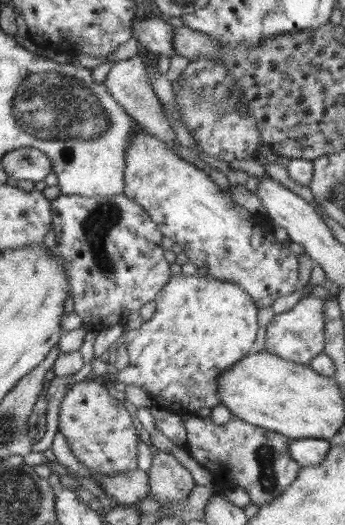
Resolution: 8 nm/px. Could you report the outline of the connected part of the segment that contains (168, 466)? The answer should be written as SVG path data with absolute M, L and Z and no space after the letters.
M159 451L153 456L149 476L149 494L162 507L171 507L174 503L188 498L194 488L192 474L178 459L169 453Z

